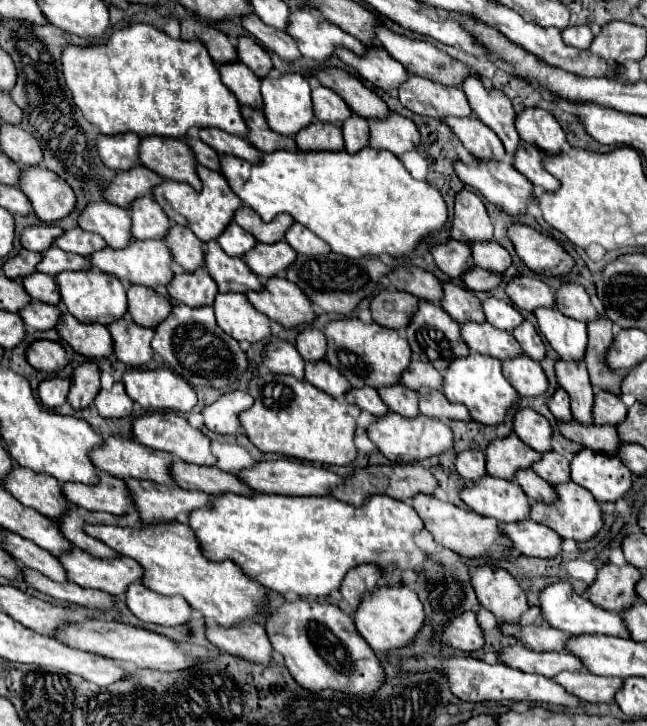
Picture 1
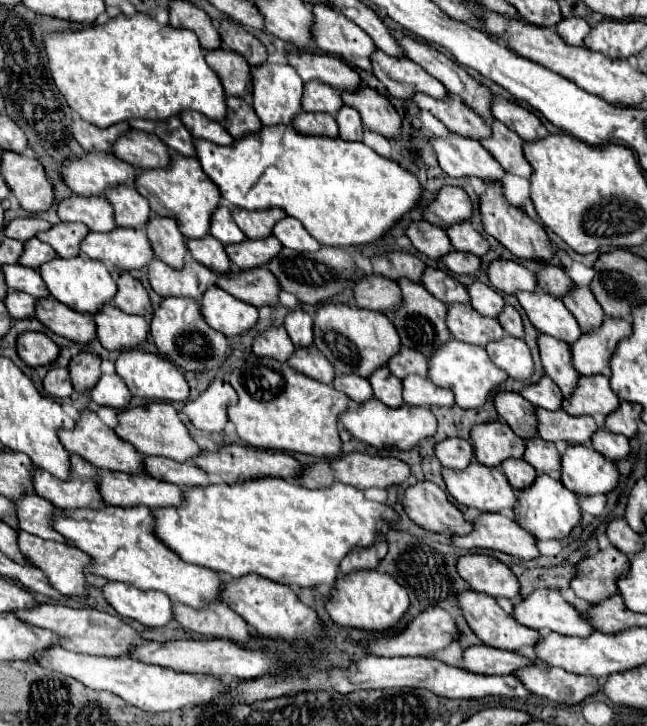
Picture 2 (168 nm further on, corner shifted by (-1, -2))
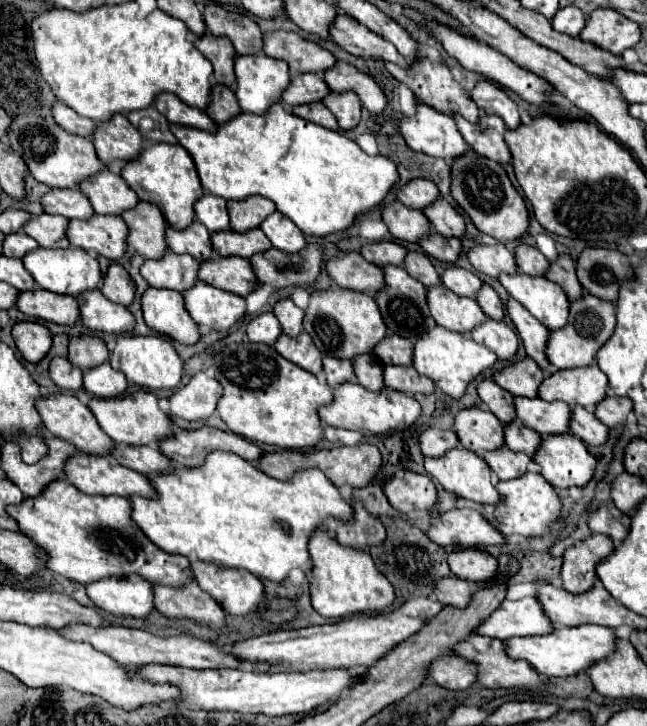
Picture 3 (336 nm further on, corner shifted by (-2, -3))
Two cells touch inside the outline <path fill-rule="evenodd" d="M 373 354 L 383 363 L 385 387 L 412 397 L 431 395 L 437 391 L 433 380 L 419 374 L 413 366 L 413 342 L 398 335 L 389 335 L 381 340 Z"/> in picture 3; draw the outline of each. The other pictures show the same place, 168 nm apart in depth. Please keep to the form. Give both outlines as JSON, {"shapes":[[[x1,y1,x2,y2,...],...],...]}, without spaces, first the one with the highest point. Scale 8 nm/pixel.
{"shapes":[[[389,335,381,340,373,354,383,365,411,366,413,364,413,342,398,335]],[[383,365,385,387,412,397,431,395,437,391,433,380,419,374,413,366]]]}

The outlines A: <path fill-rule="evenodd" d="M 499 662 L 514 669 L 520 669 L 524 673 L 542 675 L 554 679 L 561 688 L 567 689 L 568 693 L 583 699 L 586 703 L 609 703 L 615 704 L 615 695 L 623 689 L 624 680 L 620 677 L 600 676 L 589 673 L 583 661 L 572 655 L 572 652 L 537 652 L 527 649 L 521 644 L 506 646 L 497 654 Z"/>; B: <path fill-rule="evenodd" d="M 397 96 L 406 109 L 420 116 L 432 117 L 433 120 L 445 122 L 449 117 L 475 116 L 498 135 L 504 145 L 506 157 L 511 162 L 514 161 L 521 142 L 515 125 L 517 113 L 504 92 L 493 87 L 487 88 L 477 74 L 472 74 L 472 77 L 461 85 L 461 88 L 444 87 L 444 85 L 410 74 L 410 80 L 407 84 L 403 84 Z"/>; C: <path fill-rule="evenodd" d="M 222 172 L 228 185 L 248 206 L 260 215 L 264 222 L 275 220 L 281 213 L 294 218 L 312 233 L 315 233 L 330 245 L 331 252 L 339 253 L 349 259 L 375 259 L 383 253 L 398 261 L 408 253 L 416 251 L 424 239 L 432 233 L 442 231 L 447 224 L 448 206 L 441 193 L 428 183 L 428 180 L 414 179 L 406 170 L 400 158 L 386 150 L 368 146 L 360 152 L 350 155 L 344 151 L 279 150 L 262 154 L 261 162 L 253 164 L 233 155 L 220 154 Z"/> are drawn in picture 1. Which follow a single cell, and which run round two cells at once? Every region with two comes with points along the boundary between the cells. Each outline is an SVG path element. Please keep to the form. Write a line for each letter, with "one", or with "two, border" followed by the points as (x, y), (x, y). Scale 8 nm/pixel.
A: two, border (586, 672), (564, 670), (553, 678)
B: two, border (461, 88), (468, 102), (475, 115)
C: one

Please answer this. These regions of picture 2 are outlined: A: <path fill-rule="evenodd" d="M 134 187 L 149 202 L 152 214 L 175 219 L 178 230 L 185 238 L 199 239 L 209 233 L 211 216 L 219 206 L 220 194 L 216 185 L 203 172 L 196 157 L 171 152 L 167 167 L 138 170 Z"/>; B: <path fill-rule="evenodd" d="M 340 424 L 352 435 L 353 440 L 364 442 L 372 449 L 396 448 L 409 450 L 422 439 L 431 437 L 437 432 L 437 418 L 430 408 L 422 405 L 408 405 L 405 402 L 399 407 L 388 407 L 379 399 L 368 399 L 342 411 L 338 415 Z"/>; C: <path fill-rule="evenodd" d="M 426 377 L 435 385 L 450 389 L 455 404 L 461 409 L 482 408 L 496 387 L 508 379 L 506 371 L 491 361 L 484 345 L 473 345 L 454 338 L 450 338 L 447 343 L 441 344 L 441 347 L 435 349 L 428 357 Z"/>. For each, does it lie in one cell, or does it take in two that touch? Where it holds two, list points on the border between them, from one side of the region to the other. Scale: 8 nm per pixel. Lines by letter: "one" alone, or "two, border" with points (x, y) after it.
A: one
B: one
C: one

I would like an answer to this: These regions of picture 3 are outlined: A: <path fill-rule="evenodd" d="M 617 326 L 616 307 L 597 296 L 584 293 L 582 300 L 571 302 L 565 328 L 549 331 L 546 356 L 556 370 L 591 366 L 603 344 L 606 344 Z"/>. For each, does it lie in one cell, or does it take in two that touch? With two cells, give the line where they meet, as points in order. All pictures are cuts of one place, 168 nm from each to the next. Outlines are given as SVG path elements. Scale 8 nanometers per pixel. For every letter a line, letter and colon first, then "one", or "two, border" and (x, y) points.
A: one

